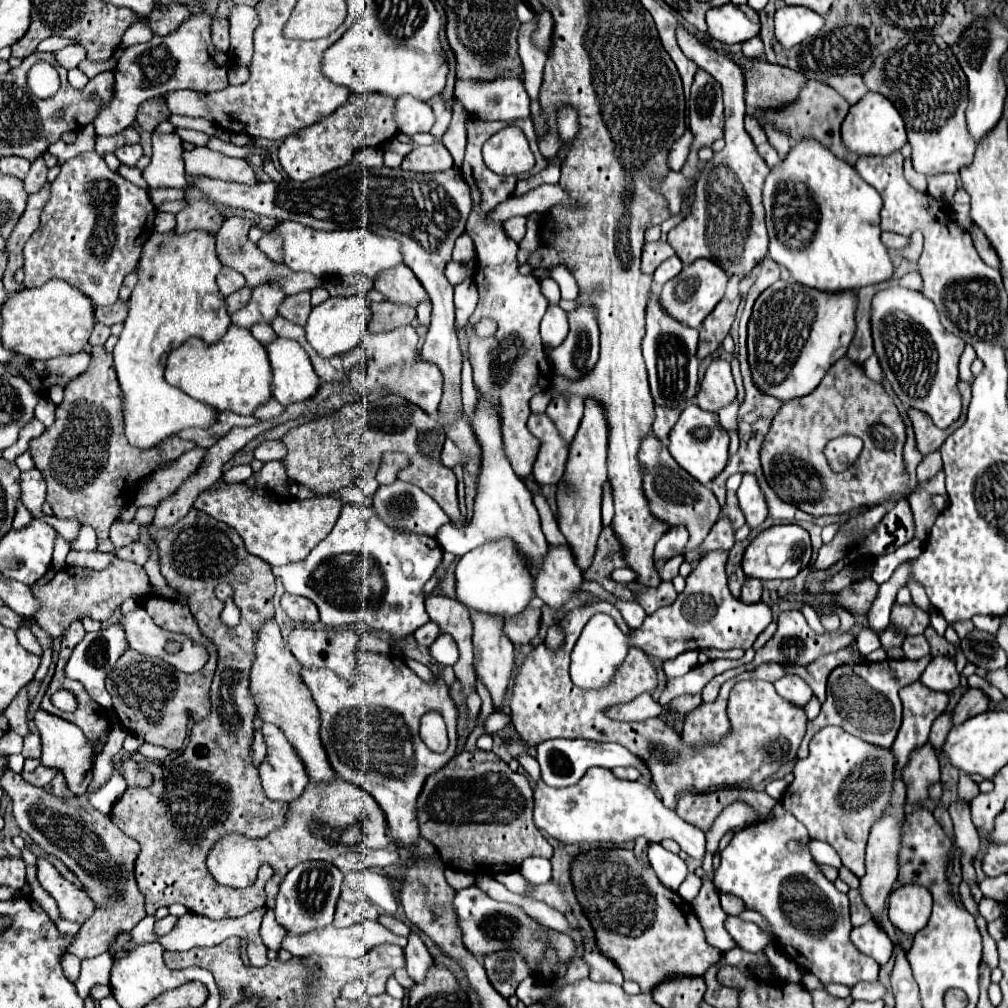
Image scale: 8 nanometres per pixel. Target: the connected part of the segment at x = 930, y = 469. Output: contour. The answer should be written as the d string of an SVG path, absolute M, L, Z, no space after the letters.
M932 452L932 454L924 456L924 460L918 464L918 484L928 482L928 480L934 478L940 470L942 470L942 458L940 458L938 452Z

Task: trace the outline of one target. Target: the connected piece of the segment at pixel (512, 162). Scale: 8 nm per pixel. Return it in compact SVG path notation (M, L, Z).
M506 126L496 132L483 145L482 154L486 166L503 176L528 172L535 165L528 140L518 126Z

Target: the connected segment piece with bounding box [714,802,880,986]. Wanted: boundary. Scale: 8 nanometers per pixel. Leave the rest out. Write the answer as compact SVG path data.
M780 802L774 810L778 814L776 820L754 822L742 828L722 850L722 862L714 874L716 888L740 896L746 910L760 912L772 928L778 948L790 954L798 966L818 976L820 982L854 986L860 980L876 980L880 970L878 962L862 954L850 940L852 922L848 896L838 892L834 884L822 876L808 848L802 854L790 854L786 850L788 840L802 840L806 846L808 832Z

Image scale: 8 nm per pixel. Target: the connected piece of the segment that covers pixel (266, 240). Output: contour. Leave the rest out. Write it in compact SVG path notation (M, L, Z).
M266 234L260 242L258 242L258 248L268 256L272 258L274 262L282 262L282 250L280 250L280 238L276 238L274 234Z

